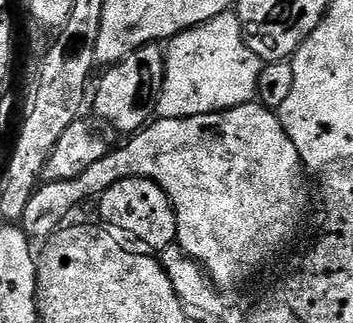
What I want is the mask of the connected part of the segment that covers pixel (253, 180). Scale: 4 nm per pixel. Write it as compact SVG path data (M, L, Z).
M252 100L246 102L243 106L237 108L229 108L222 110L220 114L202 114L201 116L193 116L192 118L160 118L147 123L137 134L132 134L126 139L124 146L108 149L107 155L101 160L97 160L97 164L93 164L87 171L81 172L81 176L77 176L73 180L57 180L56 182L44 181L36 186L33 196L29 196L29 205L25 208L25 216L21 223L21 229L28 238L32 240L46 240L60 229L68 221L67 218L71 214L74 206L82 204L86 198L91 200L98 199L100 194L106 192L109 188L113 188L113 184L117 184L126 178L147 178L150 182L155 182L165 192L165 196L171 201L171 207L175 210L175 219L177 220L177 228L179 236L177 245L192 258L193 261L201 265L209 279L219 290L230 292L234 286L239 286L242 282L247 282L274 254L279 254L291 242L291 237L299 230L299 225L303 222L303 213L307 210L307 178L305 167L299 154L291 147L291 141L279 122L279 116L276 111L268 110L267 107L259 105L258 101Z

